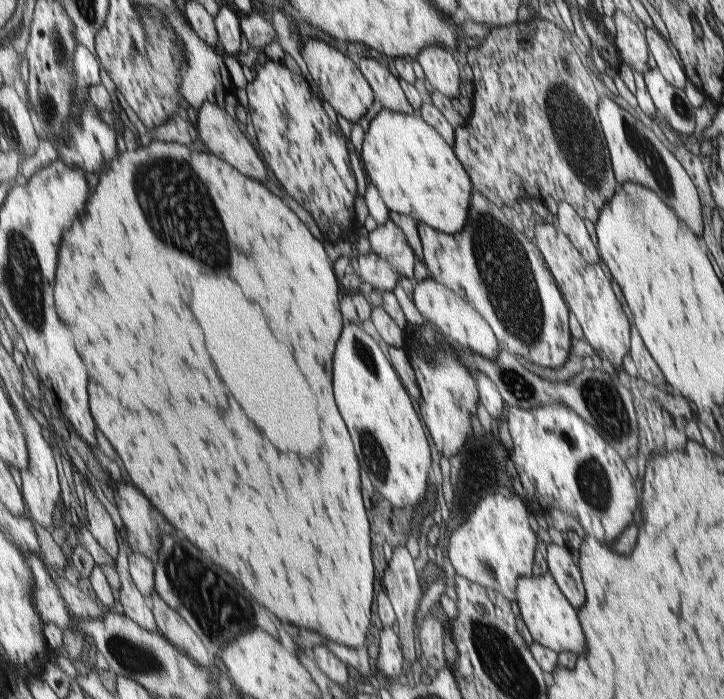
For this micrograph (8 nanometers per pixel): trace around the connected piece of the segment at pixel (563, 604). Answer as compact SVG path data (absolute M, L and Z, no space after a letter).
M548 571L540 576L519 578L516 586L516 600L520 609L520 616L524 620L534 642L560 654L562 650L570 650L574 654L586 652L586 638L580 628L576 610L556 584L554 577Z

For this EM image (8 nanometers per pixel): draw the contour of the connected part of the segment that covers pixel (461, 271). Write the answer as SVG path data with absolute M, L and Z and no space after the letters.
M474 190L471 198L470 219L467 221L466 228L462 229L462 232L459 232L458 234L446 234L439 230L434 230L434 228L424 224L424 222L417 222L417 229L423 248L423 261L425 262L430 278L436 280L436 282L443 283L443 285L448 288L451 288L452 292L459 294L460 298L467 300L472 308L475 308L481 315L483 315L484 320L488 322L490 328L492 328L492 332L496 335L500 349L507 350L510 354L520 354L520 356L525 360L528 360L528 362L543 366L544 368L555 369L564 366L566 358L570 356L570 344L572 344L572 335L570 334L570 326L568 326L569 308L558 288L558 285L554 281L550 270L547 268L540 250L535 245L535 242L526 237L523 232L516 229L516 227L512 225L512 222L506 218L501 208L498 208L498 206L496 206L487 195L480 194L478 190Z

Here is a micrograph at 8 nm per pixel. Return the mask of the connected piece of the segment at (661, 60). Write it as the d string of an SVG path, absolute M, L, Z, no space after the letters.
M646 30L645 40L649 50L654 58L651 59L652 65L660 70L664 79L672 86L684 89L686 84L686 74L680 66L680 62L674 58L668 42L654 30Z

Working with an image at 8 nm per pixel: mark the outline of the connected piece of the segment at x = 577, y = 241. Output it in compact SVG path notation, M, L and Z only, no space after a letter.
M566 201L558 203L558 220L557 227L563 231L570 240L570 243L576 247L580 252L583 252L588 262L601 262L600 256L596 251L596 246L585 228L584 220L580 217L576 210Z

